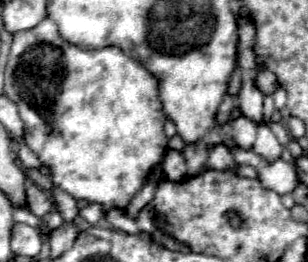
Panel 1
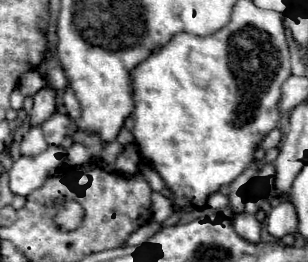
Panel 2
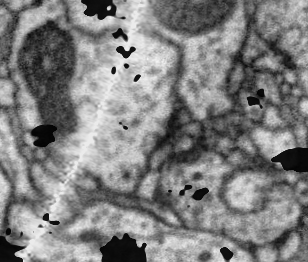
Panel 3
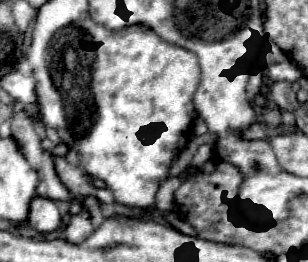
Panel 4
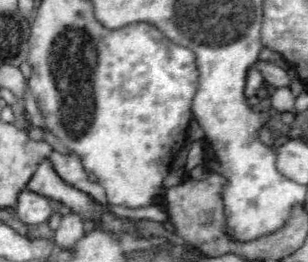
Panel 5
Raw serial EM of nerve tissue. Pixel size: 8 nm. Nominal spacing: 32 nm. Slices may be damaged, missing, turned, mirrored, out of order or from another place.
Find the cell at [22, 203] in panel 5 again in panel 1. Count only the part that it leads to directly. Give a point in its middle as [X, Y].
[26, 240]

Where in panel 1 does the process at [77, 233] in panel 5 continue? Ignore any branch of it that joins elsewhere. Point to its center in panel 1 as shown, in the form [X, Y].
[61, 240]

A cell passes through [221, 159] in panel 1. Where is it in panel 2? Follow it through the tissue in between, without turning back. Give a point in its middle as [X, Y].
[77, 155]

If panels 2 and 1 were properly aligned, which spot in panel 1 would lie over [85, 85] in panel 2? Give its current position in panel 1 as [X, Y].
[210, 89]

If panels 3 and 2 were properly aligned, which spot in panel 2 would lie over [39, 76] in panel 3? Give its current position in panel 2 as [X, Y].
[261, 76]

